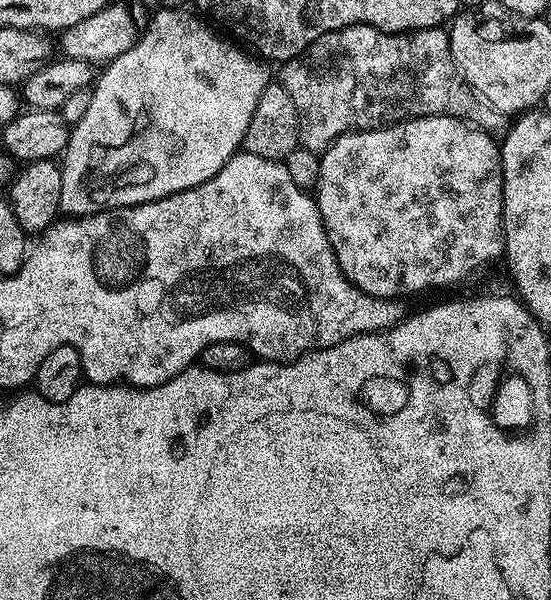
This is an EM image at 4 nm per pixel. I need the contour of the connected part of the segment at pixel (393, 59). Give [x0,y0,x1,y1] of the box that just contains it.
[281,25,508,155]

